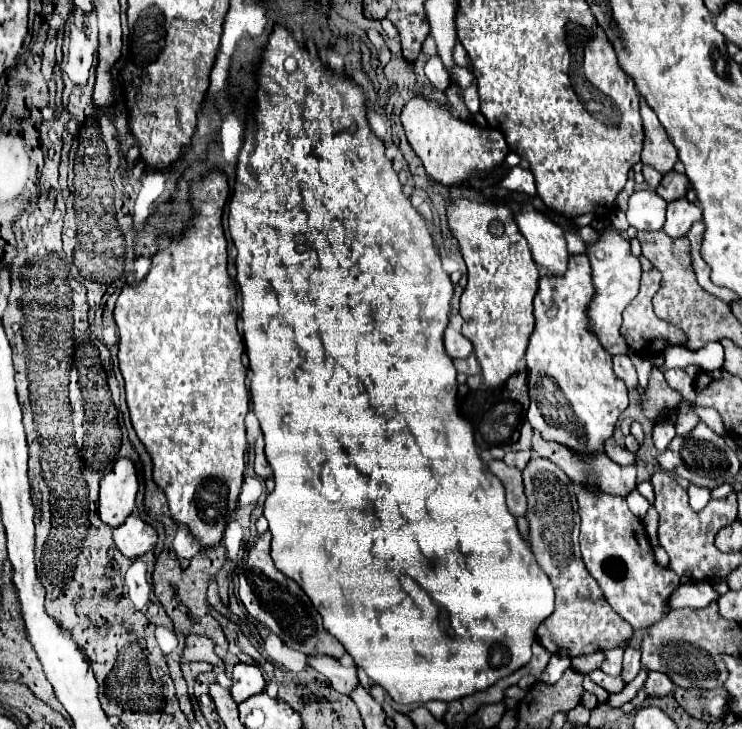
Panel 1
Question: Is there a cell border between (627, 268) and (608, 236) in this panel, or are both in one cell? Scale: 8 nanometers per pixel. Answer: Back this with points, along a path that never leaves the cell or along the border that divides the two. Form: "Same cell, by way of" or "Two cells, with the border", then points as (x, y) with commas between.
Same cell, by way of (616, 255)

